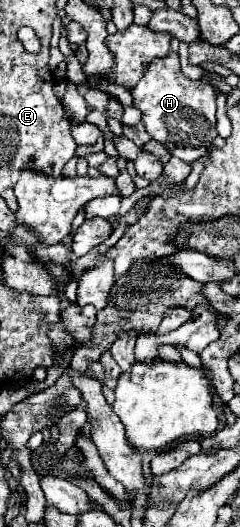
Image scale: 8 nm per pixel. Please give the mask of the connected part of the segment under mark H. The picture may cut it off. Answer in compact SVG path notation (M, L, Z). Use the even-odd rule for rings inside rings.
M170 52L166 58L154 58L146 64L146 70L138 84L132 90L134 106L142 112L142 122L146 132L160 142L172 156L194 162L204 156L212 140L218 136L216 132L216 90L208 82L190 80L180 70L178 52Z

